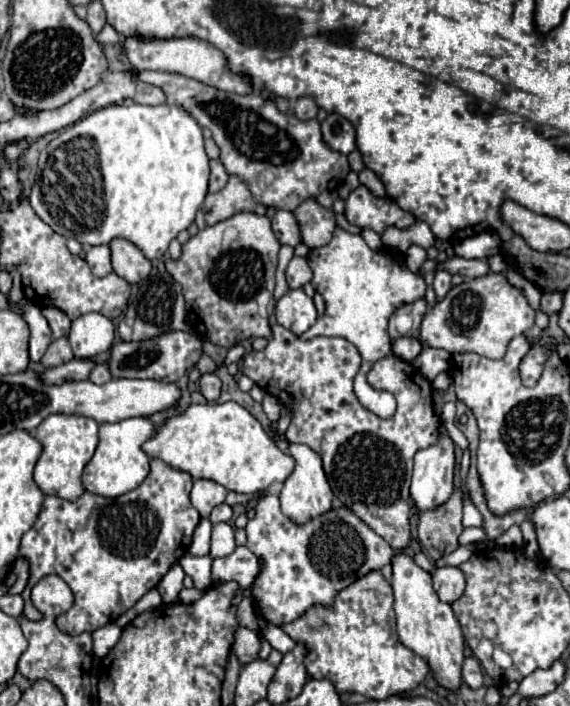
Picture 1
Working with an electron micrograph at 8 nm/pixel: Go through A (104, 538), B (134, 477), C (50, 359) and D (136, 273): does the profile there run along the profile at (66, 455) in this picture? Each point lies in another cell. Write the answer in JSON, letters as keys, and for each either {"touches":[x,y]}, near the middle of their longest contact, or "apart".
{"A":{"touches":[64,498]},"B":{"touches":[90,458]},"C":"apart","D":"apart"}

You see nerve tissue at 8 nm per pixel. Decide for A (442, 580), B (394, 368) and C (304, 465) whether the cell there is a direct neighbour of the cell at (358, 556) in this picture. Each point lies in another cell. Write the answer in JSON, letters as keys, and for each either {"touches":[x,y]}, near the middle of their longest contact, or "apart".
{"A":"apart","B":{"touches":[368,525]},"C":{"touches":[294,520]}}

